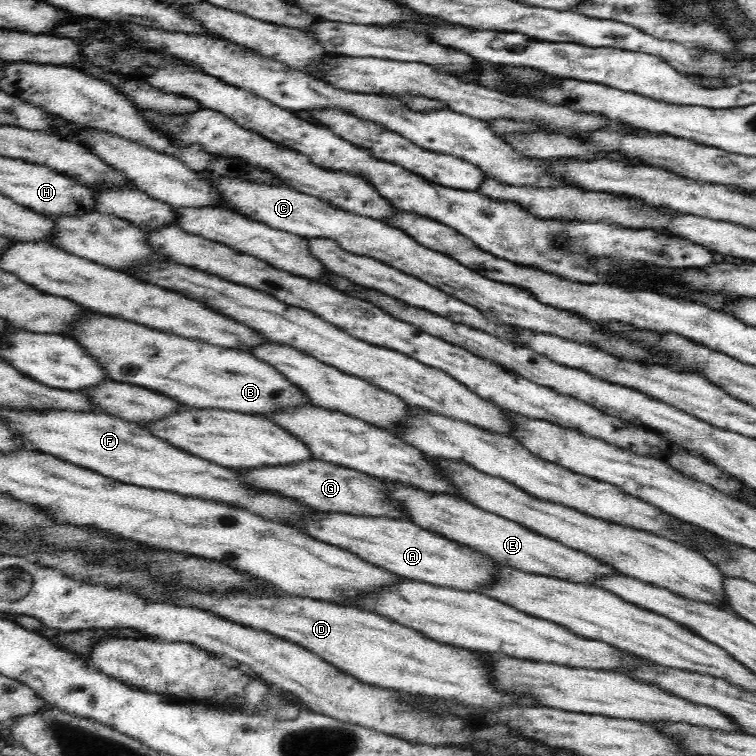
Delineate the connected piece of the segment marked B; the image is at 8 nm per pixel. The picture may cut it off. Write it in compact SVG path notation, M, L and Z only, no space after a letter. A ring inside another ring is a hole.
M96 314L78 328L78 340L102 366L108 368L116 382L128 382L168 394L192 408L268 417L274 412L288 412L313 404L300 387L252 353L222 350Z

